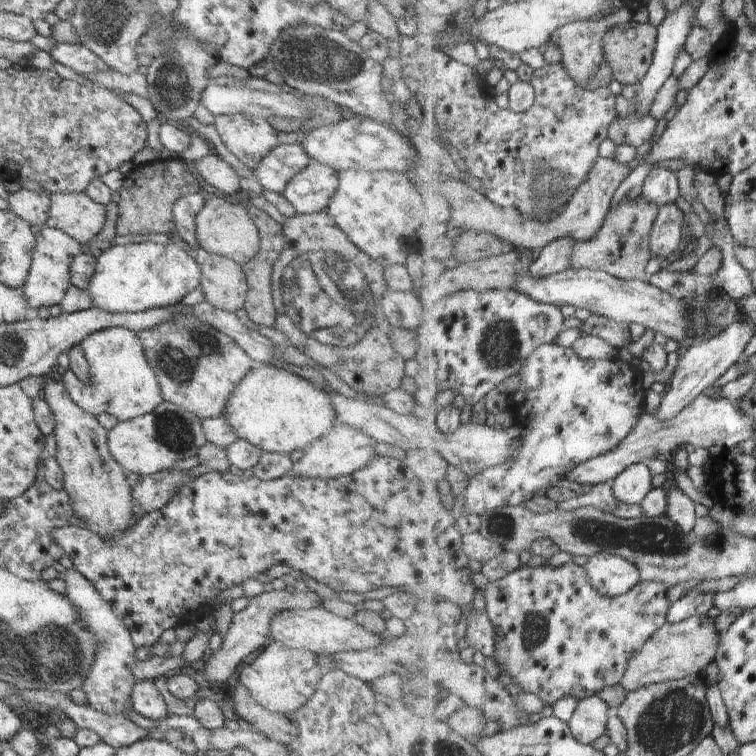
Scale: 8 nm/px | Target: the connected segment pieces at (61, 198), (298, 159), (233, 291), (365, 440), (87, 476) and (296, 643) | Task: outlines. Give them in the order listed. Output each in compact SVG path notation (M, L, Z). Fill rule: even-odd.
M85 192L55 193L50 198L48 228L62 230L83 245L98 236L106 221L106 208L88 198Z
M299 142L296 144L280 143L277 148L258 162L254 177L264 190L282 194L286 189L286 184L298 172L311 164L310 156L306 156Z
M205 254L199 260L199 267L202 276L199 288L204 294L205 301L210 306L214 306L214 308L224 310L224 312L230 314L244 308L247 300L248 286L246 276L244 276L240 265L218 254Z
M337 423L330 428L330 431L322 438L318 438L316 442L312 442L305 450L304 456L300 460L292 464L293 476L300 478L320 478L320 480L328 480L328 478L339 478L357 472L368 465L368 462L376 455L376 442L364 432L350 428L346 424Z
M60 377L45 378L42 398L48 404L50 410L54 414L55 426L53 434L56 437L56 456L64 478L64 487L68 498L70 498L70 506L76 518L84 520L85 528L98 534L100 537L112 534L122 534L128 528L132 528L138 518L134 516L134 504L131 496L131 487L127 482L126 471L112 458L110 450L108 450L107 430L102 428L100 422L90 413L78 408L68 396L65 384L62 384Z
M324 608L289 609L276 612L270 618L270 640L280 642L282 646L292 649L310 650L313 654L328 655L345 651L360 651L377 648L381 636L368 632L356 622L340 618Z

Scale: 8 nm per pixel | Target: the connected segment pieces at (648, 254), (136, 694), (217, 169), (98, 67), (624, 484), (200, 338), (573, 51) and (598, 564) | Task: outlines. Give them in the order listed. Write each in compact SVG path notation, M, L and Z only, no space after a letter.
M643 195L636 200L626 197L618 208L612 210L612 214L608 214L604 228L600 230L600 236L588 242L576 242L576 250L572 254L572 267L610 272L623 280L649 282L650 275L646 273L646 268L650 264L650 259L654 258L651 237L658 216L659 206L654 202L648 202Z
M137 681L130 702L132 709L146 718L160 720L170 714L153 681Z
M213 153L196 162L188 164L200 181L205 181L222 191L226 197L234 192L239 192L239 179L237 174L221 156Z
M59 43L48 53L56 63L71 68L80 75L92 74L92 72L110 72L110 68L98 56L95 56L81 43Z
M648 463L628 468L612 485L615 498L628 505L642 505L654 490L653 477Z
M174 312L172 320L134 334L140 338L148 366L155 372L163 401L192 412L198 419L222 417L236 384L258 366L228 336L188 312Z
M625 6L620 10L610 12L600 20L578 20L573 24L562 26L562 28L558 28L557 32L554 32L551 41L560 46L564 56L563 64L568 68L568 72L574 76L574 81L577 81L581 87L584 87L584 84L590 84L592 78L600 72L602 64L606 62L604 42L606 42L606 36L610 34L610 30L616 28L618 24L628 23L633 16L631 10Z
M602 552L589 558L585 566L594 588L602 596L618 598L641 584L642 570L636 564L614 554Z

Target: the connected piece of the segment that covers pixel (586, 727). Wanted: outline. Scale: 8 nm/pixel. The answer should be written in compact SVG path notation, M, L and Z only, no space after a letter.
M595 695L580 701L580 706L569 723L574 737L583 744L592 745L609 730L611 707Z

